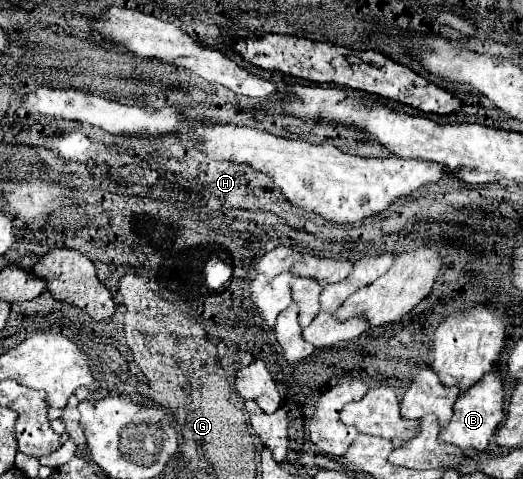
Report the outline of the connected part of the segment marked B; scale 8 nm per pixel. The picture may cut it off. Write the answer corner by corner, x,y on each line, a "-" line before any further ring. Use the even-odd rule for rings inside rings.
495,363
493,369
485,373
481,381
477,381
473,387
469,387
465,393
457,397
455,407
453,407
453,419
449,421
449,425
441,429
441,435
439,435
441,441
453,443
461,449
469,449
469,447
475,447
479,451
487,449
499,423
503,421
503,403
505,403
505,381

